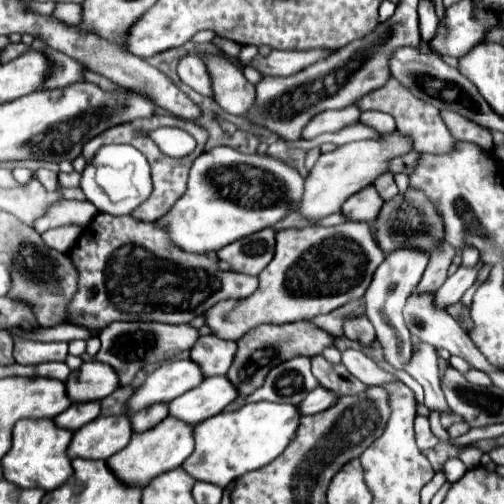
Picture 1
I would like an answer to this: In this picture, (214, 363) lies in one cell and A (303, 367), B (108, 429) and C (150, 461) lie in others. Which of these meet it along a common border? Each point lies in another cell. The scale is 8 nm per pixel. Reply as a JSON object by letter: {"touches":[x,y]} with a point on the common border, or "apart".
{"A":"apart","B":"apart","C":"apart"}

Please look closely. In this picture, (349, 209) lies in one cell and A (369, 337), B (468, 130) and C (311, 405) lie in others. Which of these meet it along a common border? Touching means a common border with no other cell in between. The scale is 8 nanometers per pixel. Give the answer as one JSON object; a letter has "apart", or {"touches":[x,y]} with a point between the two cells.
{"A":"apart","B":"apart","C":"apart"}

